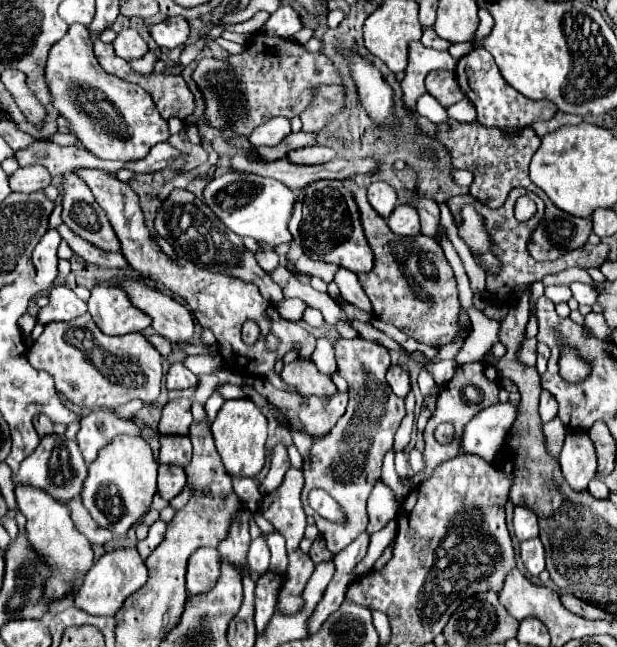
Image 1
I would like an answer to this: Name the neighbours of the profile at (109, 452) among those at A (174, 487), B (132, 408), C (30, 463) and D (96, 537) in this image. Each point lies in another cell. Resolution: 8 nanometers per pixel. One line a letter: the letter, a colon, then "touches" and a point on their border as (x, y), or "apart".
A: touches (157, 478)
B: apart
C: touches (84, 482)
D: touches (96, 520)

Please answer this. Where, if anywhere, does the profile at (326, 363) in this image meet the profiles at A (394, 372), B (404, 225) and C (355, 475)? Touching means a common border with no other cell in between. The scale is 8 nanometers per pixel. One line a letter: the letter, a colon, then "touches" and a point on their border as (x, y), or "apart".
A: apart
B: apart
C: touches (335, 357)

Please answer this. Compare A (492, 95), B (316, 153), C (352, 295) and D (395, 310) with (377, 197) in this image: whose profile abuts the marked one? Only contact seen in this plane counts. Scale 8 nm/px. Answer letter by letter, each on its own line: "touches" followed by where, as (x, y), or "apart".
A: apart
B: apart
C: apart
D: touches (372, 206)

